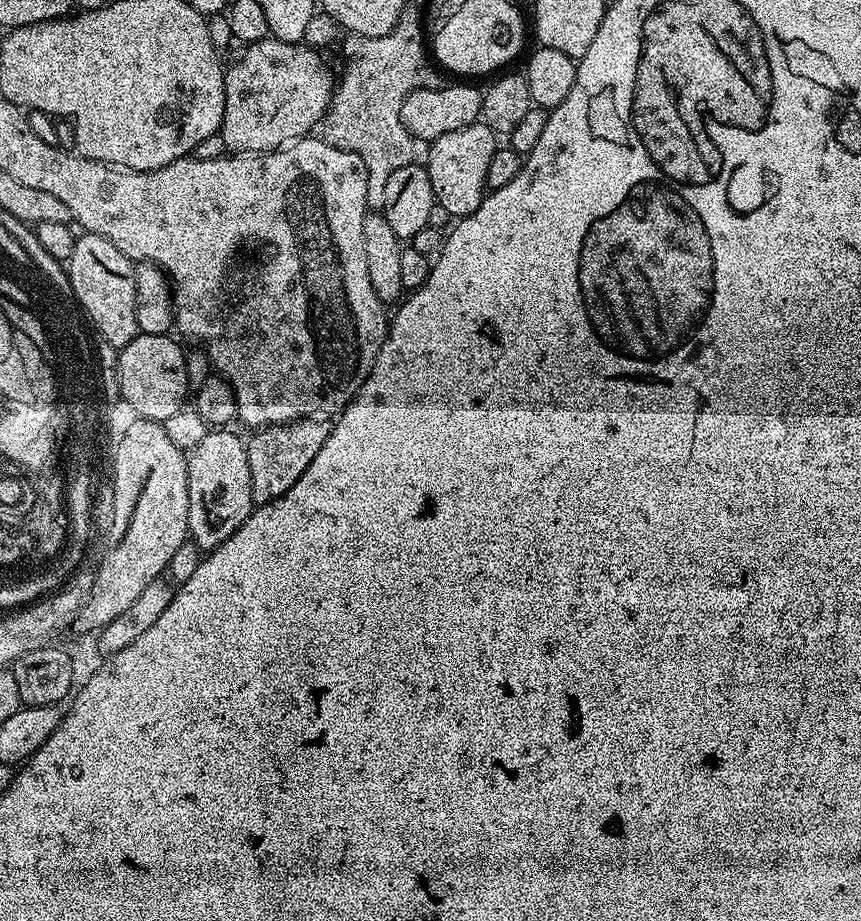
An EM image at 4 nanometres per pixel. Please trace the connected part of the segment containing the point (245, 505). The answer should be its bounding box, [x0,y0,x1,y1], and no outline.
[187,430,254,550]

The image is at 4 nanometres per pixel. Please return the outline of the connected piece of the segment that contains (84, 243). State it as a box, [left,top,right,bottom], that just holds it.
[66,232,140,350]

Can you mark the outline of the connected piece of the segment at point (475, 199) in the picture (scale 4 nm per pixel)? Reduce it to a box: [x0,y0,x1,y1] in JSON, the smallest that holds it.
[426,122,498,218]

